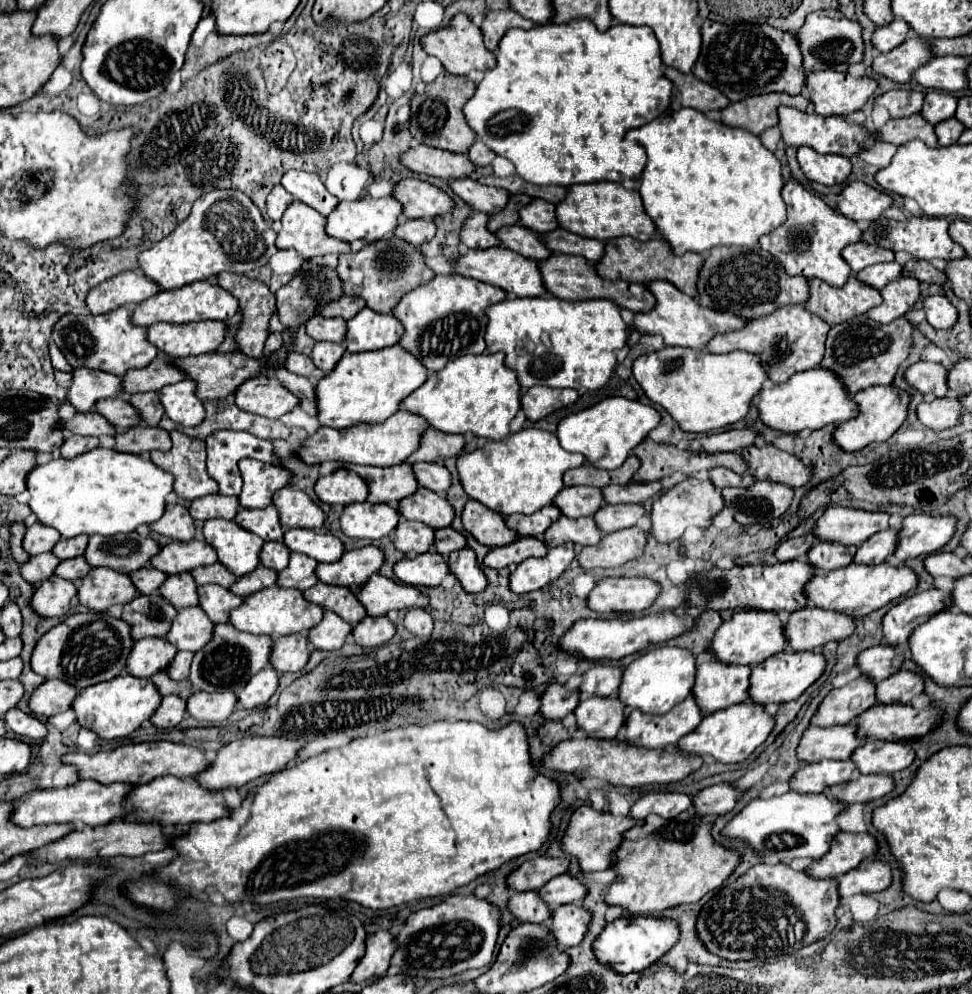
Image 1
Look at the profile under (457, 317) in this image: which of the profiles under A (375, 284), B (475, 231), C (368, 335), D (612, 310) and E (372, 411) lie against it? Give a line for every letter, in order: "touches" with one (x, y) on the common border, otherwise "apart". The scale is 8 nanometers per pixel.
A: touches (412, 289)
B: apart
C: touches (402, 325)
D: touches (487, 321)
E: touches (415, 356)

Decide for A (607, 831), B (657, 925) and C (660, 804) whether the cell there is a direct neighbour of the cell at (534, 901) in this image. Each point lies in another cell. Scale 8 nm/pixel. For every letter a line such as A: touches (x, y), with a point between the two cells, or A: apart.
A: apart
B: apart
C: apart

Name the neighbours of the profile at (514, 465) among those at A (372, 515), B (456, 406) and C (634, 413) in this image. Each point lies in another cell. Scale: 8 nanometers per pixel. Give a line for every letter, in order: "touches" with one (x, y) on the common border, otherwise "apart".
A: apart
B: touches (499, 439)
C: touches (569, 451)

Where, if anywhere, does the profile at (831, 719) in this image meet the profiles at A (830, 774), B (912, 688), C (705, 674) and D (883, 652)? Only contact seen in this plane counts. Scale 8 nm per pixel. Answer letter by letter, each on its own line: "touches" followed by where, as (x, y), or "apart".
A: apart
B: touches (875, 695)
C: apart
D: touches (868, 679)

